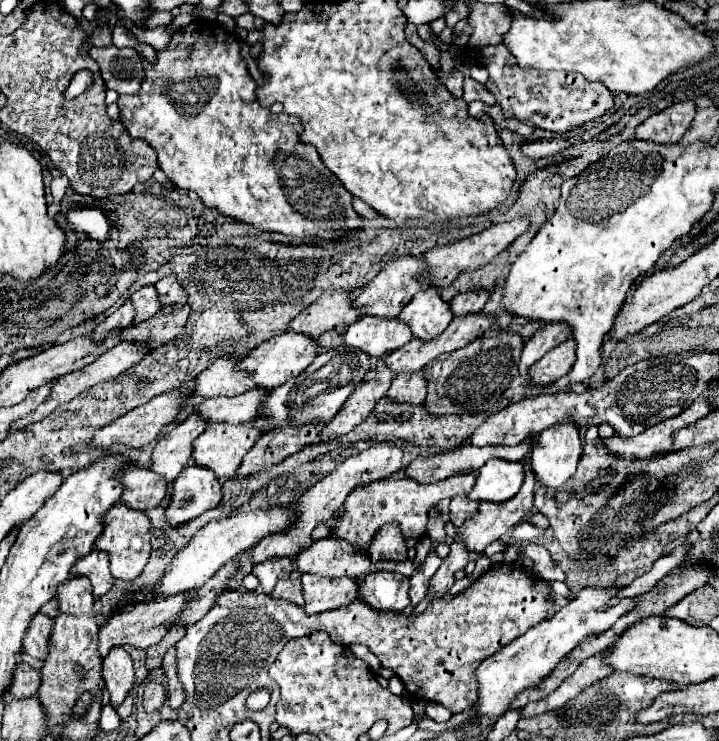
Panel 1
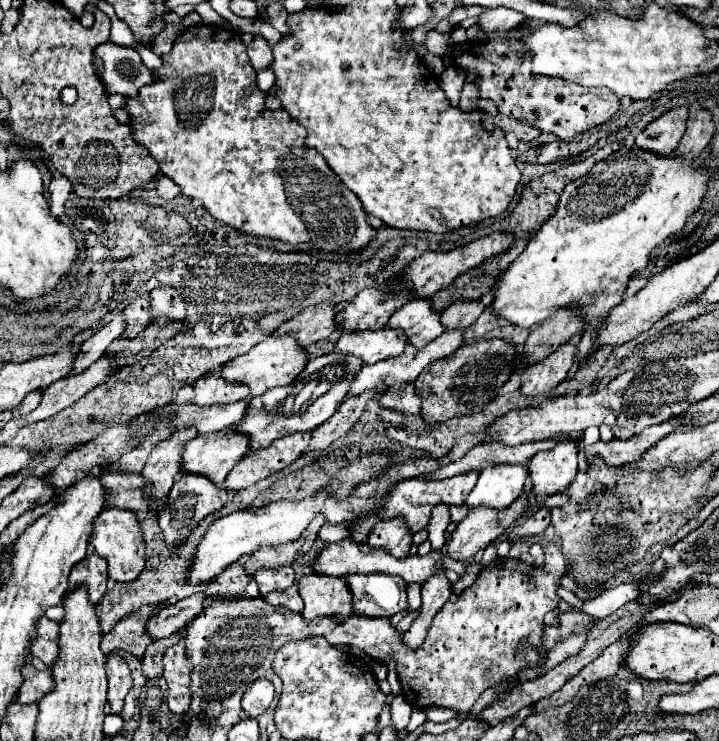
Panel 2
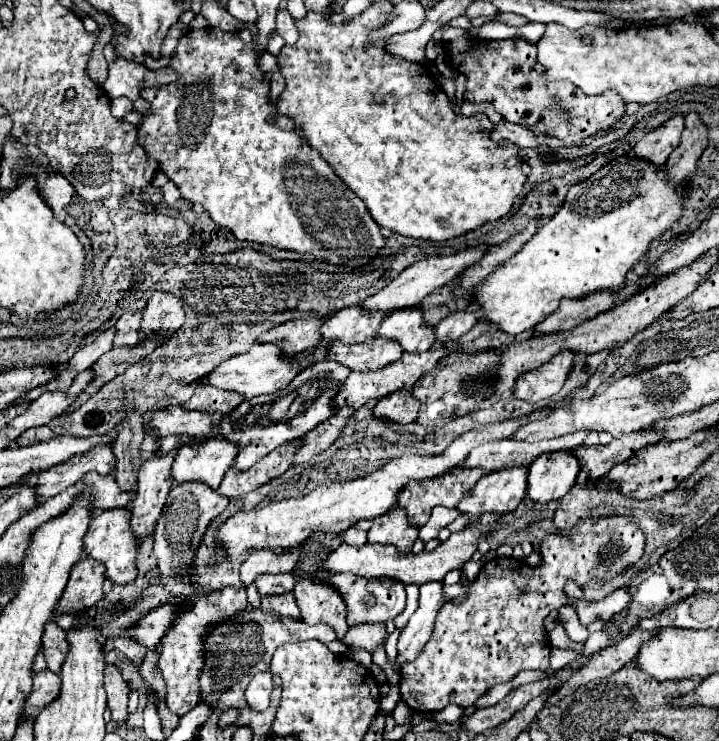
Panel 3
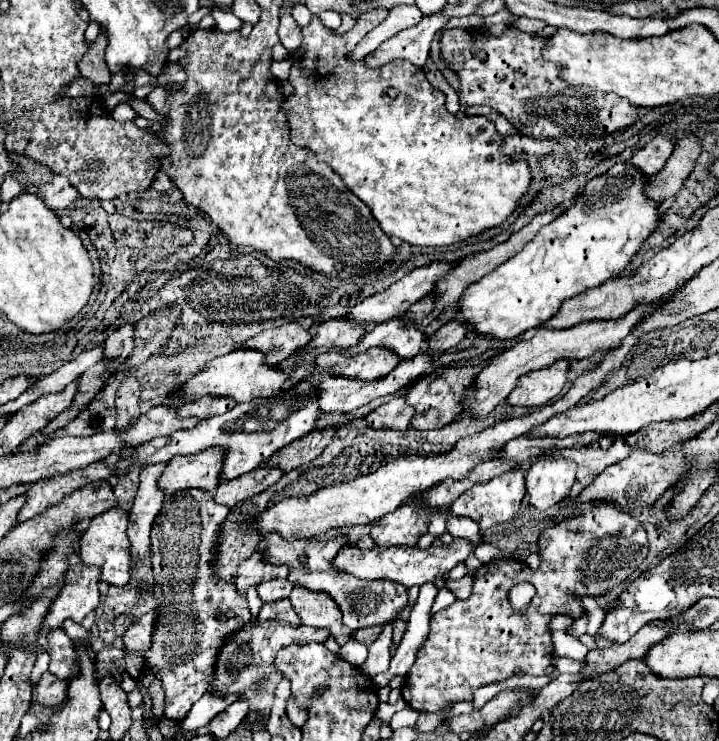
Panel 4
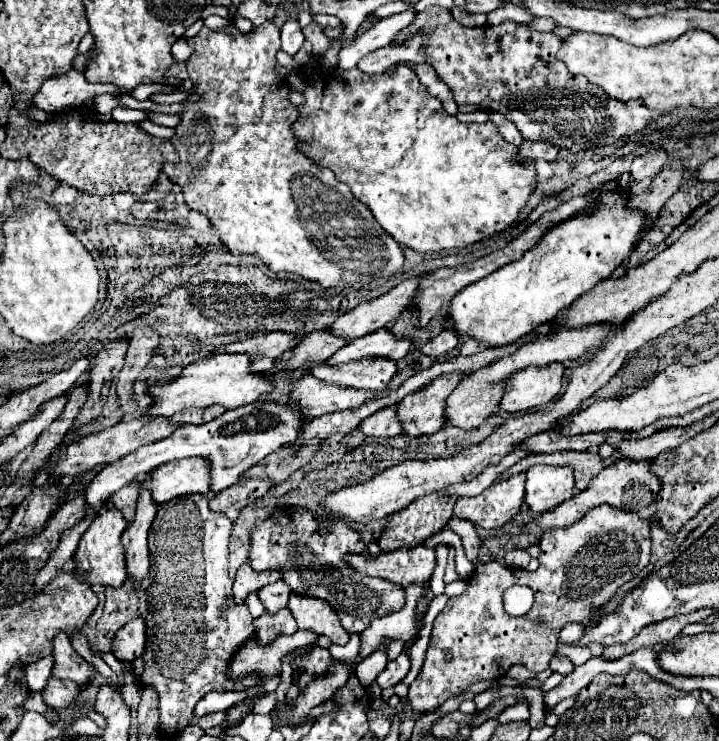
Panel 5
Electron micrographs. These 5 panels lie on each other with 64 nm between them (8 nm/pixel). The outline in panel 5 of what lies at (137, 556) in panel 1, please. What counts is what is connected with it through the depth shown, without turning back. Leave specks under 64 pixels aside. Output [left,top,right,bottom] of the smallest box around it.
[76,508,126,588]

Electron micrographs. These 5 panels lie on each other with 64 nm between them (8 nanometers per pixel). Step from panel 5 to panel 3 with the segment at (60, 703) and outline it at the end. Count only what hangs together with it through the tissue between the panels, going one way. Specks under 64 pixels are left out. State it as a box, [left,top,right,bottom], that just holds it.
[24,672,60,708]

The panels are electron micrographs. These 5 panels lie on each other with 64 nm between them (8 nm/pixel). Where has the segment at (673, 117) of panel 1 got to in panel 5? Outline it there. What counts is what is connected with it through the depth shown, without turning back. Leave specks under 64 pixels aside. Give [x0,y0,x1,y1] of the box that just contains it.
[632,150,668,182]

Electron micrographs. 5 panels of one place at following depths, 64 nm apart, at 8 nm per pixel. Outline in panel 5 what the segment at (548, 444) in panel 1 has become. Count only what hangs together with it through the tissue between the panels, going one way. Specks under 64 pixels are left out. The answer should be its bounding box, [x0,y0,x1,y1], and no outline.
[526,466,572,514]

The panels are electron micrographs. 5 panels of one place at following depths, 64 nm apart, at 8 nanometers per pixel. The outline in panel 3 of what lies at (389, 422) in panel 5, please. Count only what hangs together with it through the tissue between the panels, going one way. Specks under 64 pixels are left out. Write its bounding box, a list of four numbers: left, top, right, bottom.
[374,390,420,422]

